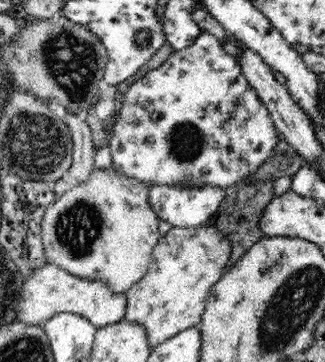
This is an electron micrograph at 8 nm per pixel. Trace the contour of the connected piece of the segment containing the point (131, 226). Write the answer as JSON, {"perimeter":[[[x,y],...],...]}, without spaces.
{"perimeter":[[[114,164],[110,165],[108,169],[98,169],[94,167],[92,173],[90,173],[90,177],[88,177],[84,183],[69,185],[69,188],[60,195],[54,203],[49,204],[49,207],[46,209],[41,224],[41,241],[43,242],[47,262],[56,264],[67,273],[70,273],[70,275],[84,277],[84,279],[88,280],[107,281],[108,285],[111,285],[111,289],[113,289],[115,293],[127,293],[128,289],[132,288],[133,285],[148,272],[154,247],[156,247],[161,239],[158,231],[159,217],[156,216],[156,211],[152,209],[150,204],[150,189],[152,189],[151,180],[136,180],[132,178],[132,176],[120,172]]]}

